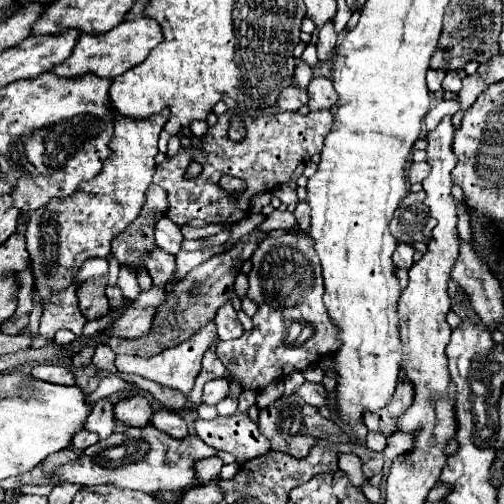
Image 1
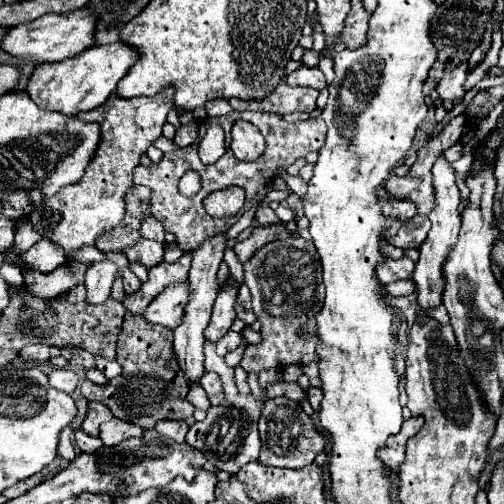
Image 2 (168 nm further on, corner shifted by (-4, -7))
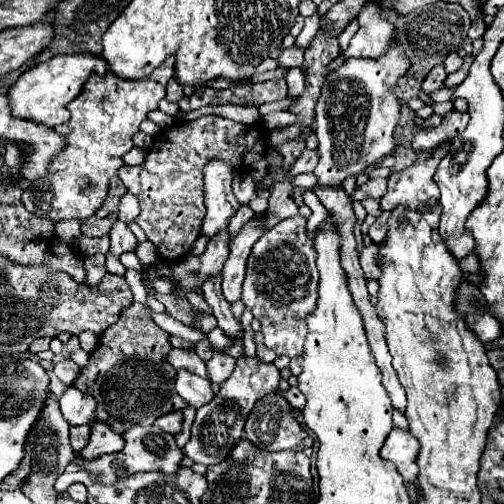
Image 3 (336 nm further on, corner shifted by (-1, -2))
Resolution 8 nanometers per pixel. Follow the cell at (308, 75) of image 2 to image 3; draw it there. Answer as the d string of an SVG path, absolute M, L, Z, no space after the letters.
M296 44L282 50L278 56L278 64L282 68L298 68L298 66L302 66L302 62L304 62L304 48L300 48Z

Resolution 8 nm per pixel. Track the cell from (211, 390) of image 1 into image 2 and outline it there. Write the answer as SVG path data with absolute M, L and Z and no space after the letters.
M205 371L205 373L203 373L203 377L201 377L201 385L203 385L203 389L207 391L209 397L211 397L211 395L217 395L217 393L223 391L223 385L221 385L219 375L217 375L217 373L211 373L211 371Z

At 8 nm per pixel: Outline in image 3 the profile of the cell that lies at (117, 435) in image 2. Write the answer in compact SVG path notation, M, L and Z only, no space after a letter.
M94 422L90 442L78 452L78 456L82 456L84 460L94 460L104 454L120 452L122 446L124 446L124 440L120 434L116 434L114 430L108 430L108 426L104 426L104 422Z

